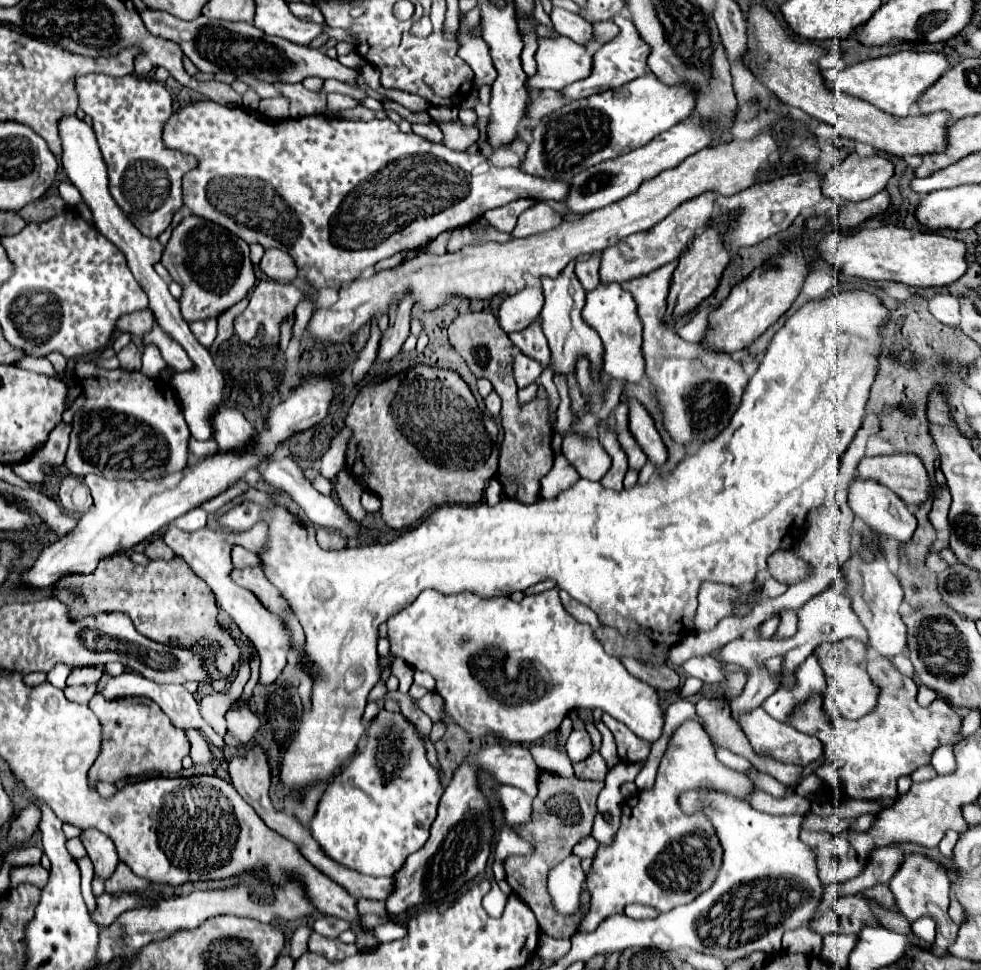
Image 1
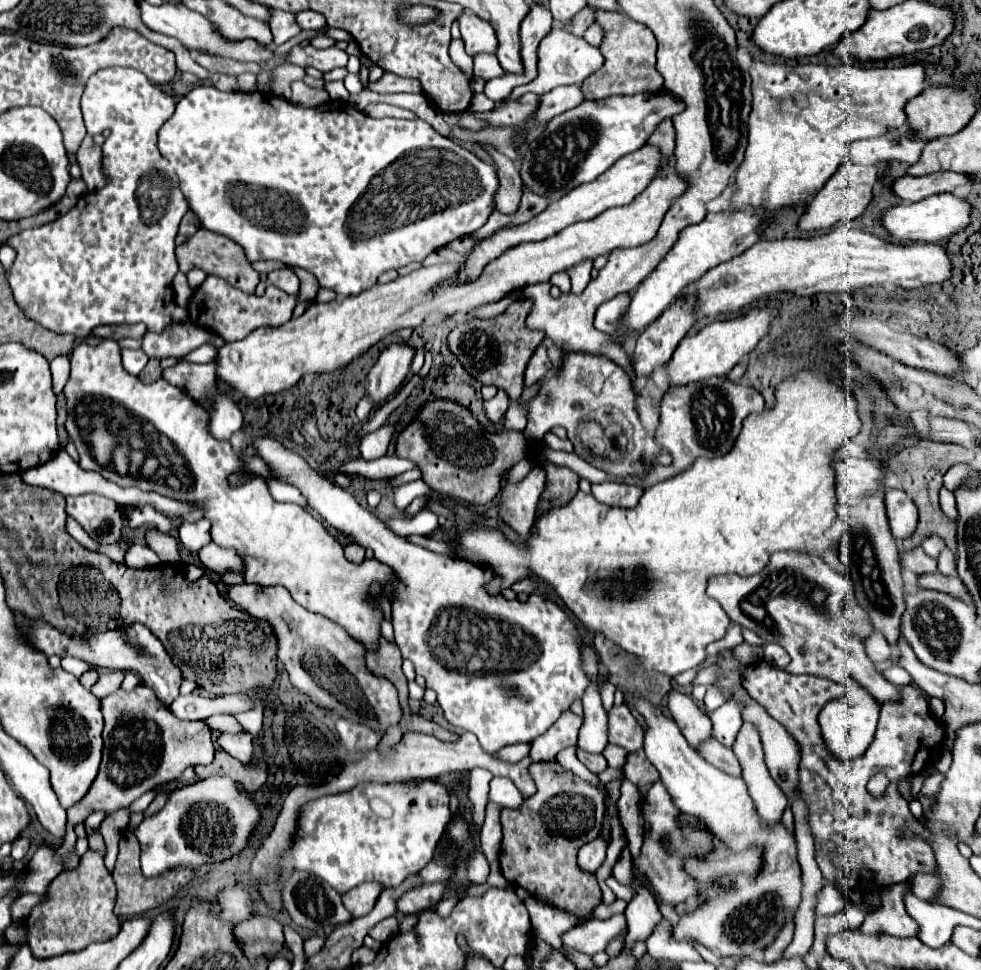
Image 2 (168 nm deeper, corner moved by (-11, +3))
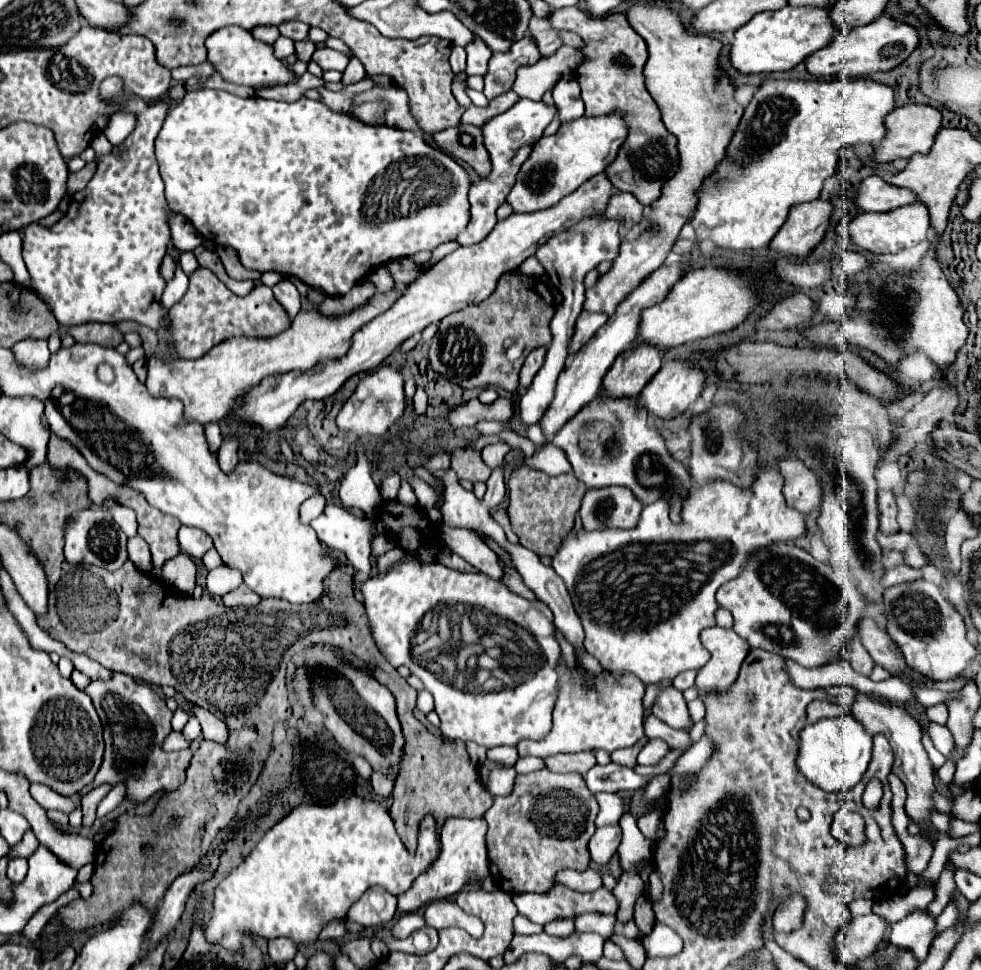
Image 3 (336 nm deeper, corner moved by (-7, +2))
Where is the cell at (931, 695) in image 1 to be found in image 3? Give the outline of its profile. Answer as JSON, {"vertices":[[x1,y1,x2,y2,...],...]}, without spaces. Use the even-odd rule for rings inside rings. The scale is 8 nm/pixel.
{"vertices":[[936,704,936,706,930,706,926,708,926,716,930,722,938,722,938,724,944,724,946,718,948,718,948,708,944,704]]}

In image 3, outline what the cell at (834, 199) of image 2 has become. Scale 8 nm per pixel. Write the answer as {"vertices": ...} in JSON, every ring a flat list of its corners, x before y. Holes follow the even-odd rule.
{"vertices":[[816,198,794,206,770,246,782,256,806,256,824,238,834,212,834,198]]}

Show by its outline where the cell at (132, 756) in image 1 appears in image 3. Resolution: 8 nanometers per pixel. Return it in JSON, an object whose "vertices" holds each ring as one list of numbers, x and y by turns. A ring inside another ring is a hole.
{"vertices":[[114,674,112,680,90,682,86,694,92,698,96,712,104,726,104,758,94,780,84,786,78,794,86,796,100,784,124,784,126,798,134,804,146,802,152,794,162,790,176,790,184,782,184,772,194,756,192,750,166,752,162,748,166,736,172,732,170,710,164,698,154,692,148,684,136,682,132,676]]}

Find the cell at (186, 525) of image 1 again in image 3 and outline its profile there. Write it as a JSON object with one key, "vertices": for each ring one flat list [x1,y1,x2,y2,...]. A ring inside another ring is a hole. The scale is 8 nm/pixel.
{"vertices":[[180,526,178,542,180,542,182,552,186,552,192,558,202,558,202,554,212,548,210,536,204,530,190,528,190,526]]}

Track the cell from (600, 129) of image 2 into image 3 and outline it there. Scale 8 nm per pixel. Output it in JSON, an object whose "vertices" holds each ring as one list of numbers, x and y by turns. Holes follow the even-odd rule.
{"vertices":[[618,110,604,116,582,116,570,122,562,122,556,134,542,136,534,144,528,160,516,174,516,184,506,198,508,204,514,208,514,212,536,212,554,206,558,200,582,186,588,178,604,172,606,166,610,166,610,162,614,162,618,156,626,136,628,124,624,114]]}

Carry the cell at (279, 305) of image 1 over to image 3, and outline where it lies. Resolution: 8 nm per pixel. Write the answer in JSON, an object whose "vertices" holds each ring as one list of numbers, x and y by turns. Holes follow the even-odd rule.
{"vertices":[[198,268,190,276,188,292,182,296,178,304,170,308,170,320,174,322,168,334,158,334,156,354,162,360,174,358,202,358,212,346,218,342,248,334,248,336,270,336,290,328,290,316,274,298,272,290,264,284,256,286,248,296,236,296,230,292,210,270],[162,342,174,342,174,354,166,354,166,346]]}

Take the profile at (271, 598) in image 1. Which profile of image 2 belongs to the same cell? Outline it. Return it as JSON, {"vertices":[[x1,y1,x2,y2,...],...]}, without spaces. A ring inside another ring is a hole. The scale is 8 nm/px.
{"vertices":[[242,583,227,588,228,597,254,617,268,621,278,635,278,659,290,675,292,685,308,695,318,707,336,711,338,717,352,723,364,723,372,731,386,733,402,717,396,687,368,671,364,647,334,621,298,605,282,587,262,587]]}

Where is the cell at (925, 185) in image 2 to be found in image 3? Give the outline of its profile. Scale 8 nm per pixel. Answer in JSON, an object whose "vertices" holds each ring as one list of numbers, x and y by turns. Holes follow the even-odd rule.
{"vertices":[[870,176,862,182,856,202,864,212,888,212,900,206,914,204,918,202,918,198,908,188,898,188,888,184,880,176]]}

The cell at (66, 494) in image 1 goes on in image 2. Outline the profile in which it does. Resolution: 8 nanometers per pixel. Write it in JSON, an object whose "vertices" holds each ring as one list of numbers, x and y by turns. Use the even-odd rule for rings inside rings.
{"vertices":[[100,495,66,497,66,515,76,519,96,543,100,545,120,543,122,515,120,505,114,503,112,499]]}

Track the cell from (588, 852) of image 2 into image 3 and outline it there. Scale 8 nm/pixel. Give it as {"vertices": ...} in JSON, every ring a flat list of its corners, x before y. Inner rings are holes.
{"vertices":[[602,826,602,828,598,828,594,832,594,836,590,838,590,844,588,844,590,860,594,864,604,866,612,858,612,854,616,852,616,848,620,844,620,836,622,836,620,826]]}

